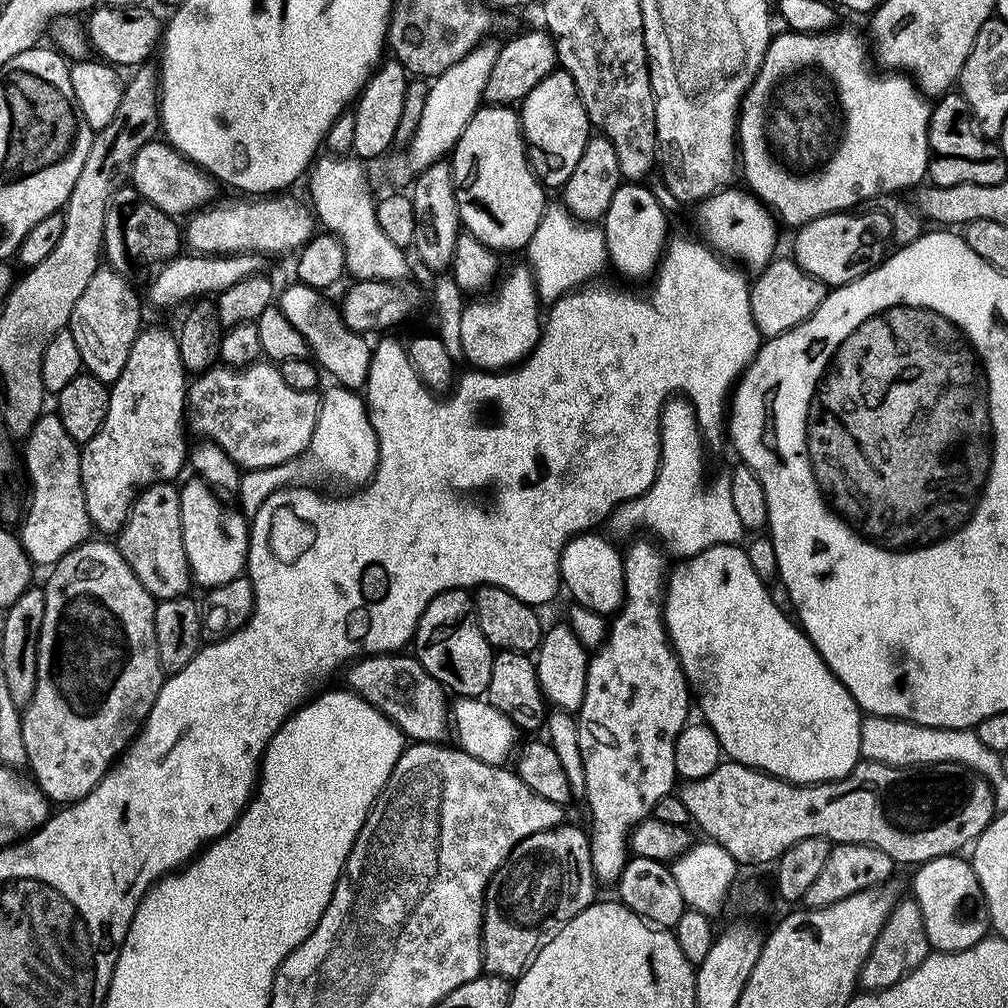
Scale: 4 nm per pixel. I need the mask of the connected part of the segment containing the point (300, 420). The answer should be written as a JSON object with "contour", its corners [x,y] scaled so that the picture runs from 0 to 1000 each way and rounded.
{"contour":[[[270,359],[243,361],[240,365],[211,363],[197,370],[185,385],[185,421],[195,429],[195,434],[211,437],[239,465],[271,464],[293,457],[306,447],[312,423],[315,419],[317,393],[313,389],[288,387],[280,376],[277,364]]]}

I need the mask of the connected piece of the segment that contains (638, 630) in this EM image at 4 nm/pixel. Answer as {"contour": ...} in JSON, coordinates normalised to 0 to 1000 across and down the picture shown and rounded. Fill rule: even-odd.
{"contour":[[[631,536],[623,545],[618,545],[619,599],[606,612],[602,633],[584,654],[581,688],[570,711],[573,741],[580,761],[581,798],[587,805],[587,866],[596,878],[610,878],[614,874],[619,857],[625,851],[627,822],[647,810],[653,792],[672,781],[669,738],[674,726],[685,714],[683,674],[679,671],[667,638],[663,636],[663,626],[659,620],[659,584],[665,566],[664,553],[654,539],[643,536]]]}

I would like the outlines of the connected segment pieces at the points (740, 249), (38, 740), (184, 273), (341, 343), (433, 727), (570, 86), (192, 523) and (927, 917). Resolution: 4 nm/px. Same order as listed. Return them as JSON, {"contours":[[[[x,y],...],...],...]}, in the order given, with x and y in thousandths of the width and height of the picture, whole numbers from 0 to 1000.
{"contours":[[[[715,188],[693,199],[691,206],[694,207],[690,210],[690,218],[694,221],[695,228],[702,233],[701,241],[715,255],[726,260],[738,257],[746,268],[758,266],[770,252],[768,248],[772,234],[771,215],[761,203],[754,201],[744,190],[726,189]]],[[[88,534],[83,537],[82,540],[77,541],[75,544],[69,546],[63,553],[62,553],[54,563],[48,568],[52,567],[48,571],[48,579],[43,580],[44,592],[46,593],[46,609],[42,609],[42,625],[40,626],[40,632],[38,633],[38,645],[36,646],[36,684],[34,688],[30,692],[28,698],[23,699],[22,709],[20,715],[22,716],[22,736],[26,740],[26,752],[28,753],[27,761],[32,762],[30,765],[31,773],[39,779],[40,783],[44,785],[45,790],[49,795],[55,796],[57,799],[66,800],[73,797],[75,794],[80,794],[85,788],[89,788],[89,784],[93,784],[95,777],[100,774],[107,766],[108,762],[115,757],[120,746],[126,742],[127,738],[135,731],[135,727],[139,724],[139,719],[143,717],[143,714],[149,708],[149,704],[153,700],[153,696],[157,692],[157,685],[162,681],[165,668],[159,664],[159,658],[157,657],[157,641],[155,640],[155,634],[153,633],[153,605],[156,601],[156,596],[147,588],[145,581],[141,581],[141,577],[137,577],[137,573],[133,569],[133,565],[129,565],[129,562],[125,558],[125,554],[121,554],[119,545],[115,543],[114,539],[105,537],[103,534]]],[[[236,250],[233,252],[207,253],[207,252],[176,252],[170,258],[158,263],[155,275],[147,286],[147,296],[155,304],[171,304],[181,300],[186,301],[203,292],[217,292],[232,280],[240,280],[246,276],[263,269],[263,255],[256,250]]],[[[290,280],[290,283],[277,291],[276,305],[284,317],[302,334],[313,360],[338,384],[356,388],[360,386],[365,367],[369,365],[368,340],[365,341],[360,332],[349,329],[342,323],[336,305],[322,294],[324,293],[314,286]]],[[[409,649],[359,651],[344,660],[340,668],[344,686],[365,694],[384,710],[406,735],[435,738],[446,730],[446,690]]],[[[559,69],[547,71],[515,104],[516,128],[520,131],[520,138],[529,148],[533,147],[536,151],[529,150],[526,155],[528,170],[532,172],[532,178],[540,184],[541,188],[555,188],[569,173],[569,165],[573,165],[573,157],[577,157],[577,149],[581,145],[585,134],[585,124],[583,114],[577,105],[577,97],[573,97],[573,89],[569,85],[569,77]]],[[[189,475],[183,481],[180,479],[177,484],[181,542],[185,546],[189,578],[199,579],[200,584],[207,585],[243,570],[246,563],[248,516],[237,503],[225,504],[218,497],[221,495],[204,477]]],[[[945,847],[921,853],[908,862],[909,870],[905,873],[904,888],[913,900],[921,939],[930,944],[962,942],[962,938],[977,932],[982,925],[980,897],[970,875],[970,867],[966,867],[963,856],[954,850]]]]}

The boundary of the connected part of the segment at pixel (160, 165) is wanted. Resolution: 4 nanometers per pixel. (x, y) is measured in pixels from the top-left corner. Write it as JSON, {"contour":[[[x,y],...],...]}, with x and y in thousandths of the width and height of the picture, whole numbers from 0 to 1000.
{"contour":[[[152,139],[136,149],[127,175],[130,186],[138,191],[140,197],[149,199],[162,211],[170,214],[185,214],[207,203],[213,197],[211,195],[214,187],[216,188],[213,176],[184,157],[163,139]]]}

